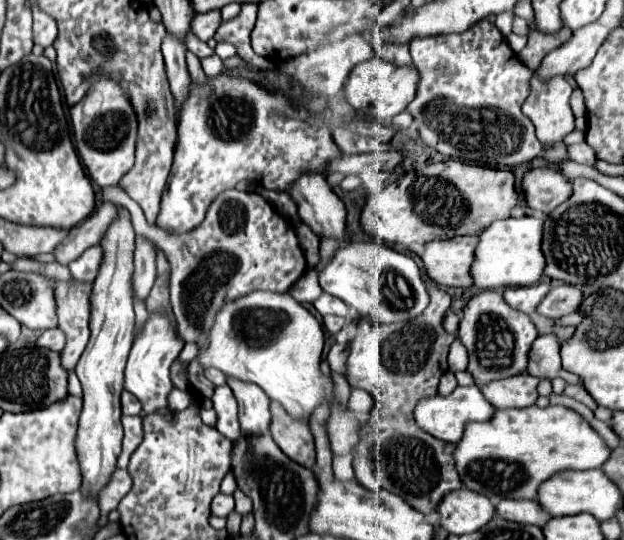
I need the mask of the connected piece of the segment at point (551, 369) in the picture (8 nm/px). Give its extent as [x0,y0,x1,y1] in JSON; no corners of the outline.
[528,335,580,385]

